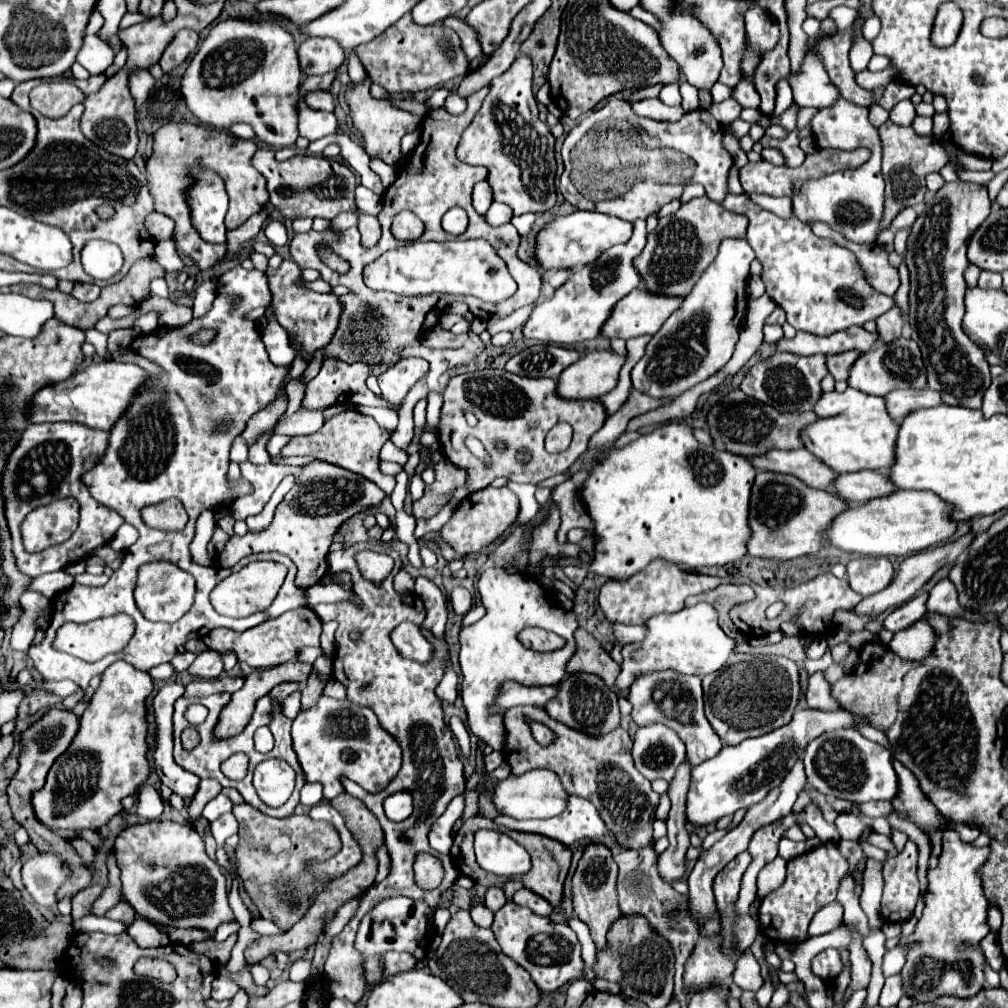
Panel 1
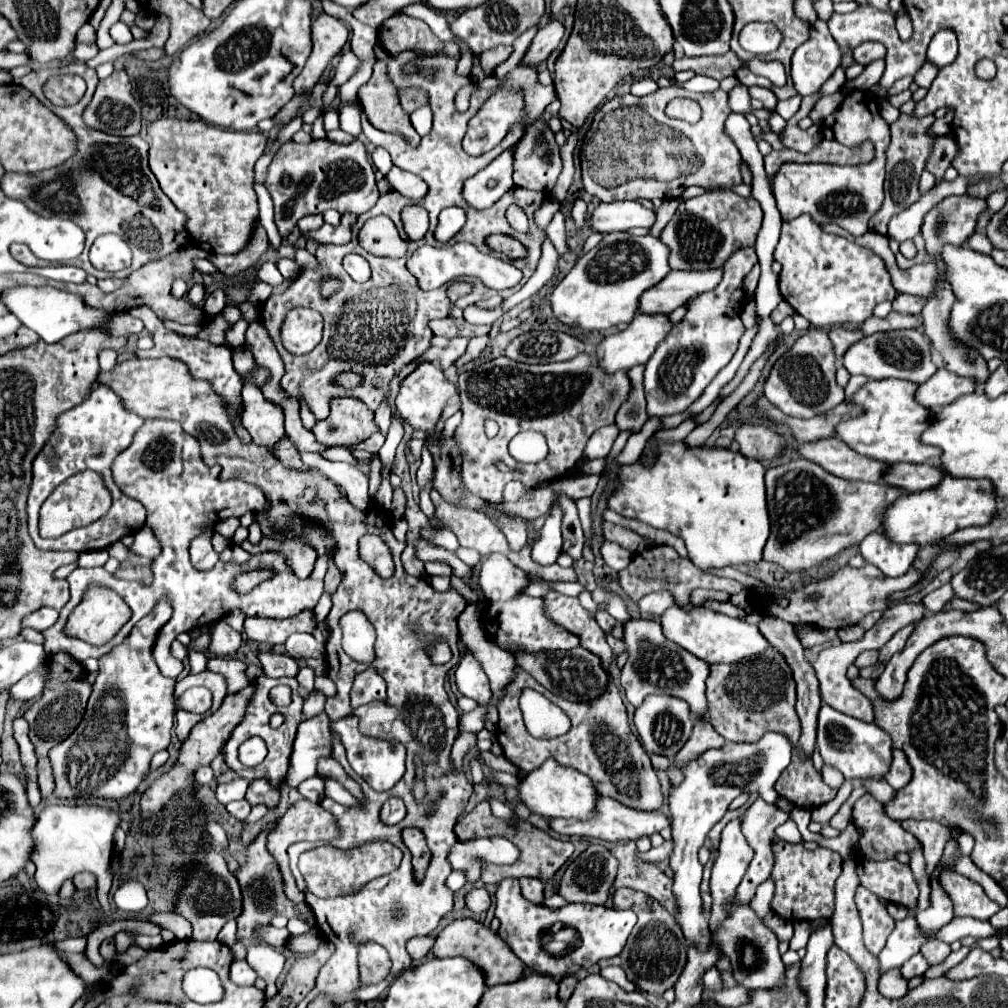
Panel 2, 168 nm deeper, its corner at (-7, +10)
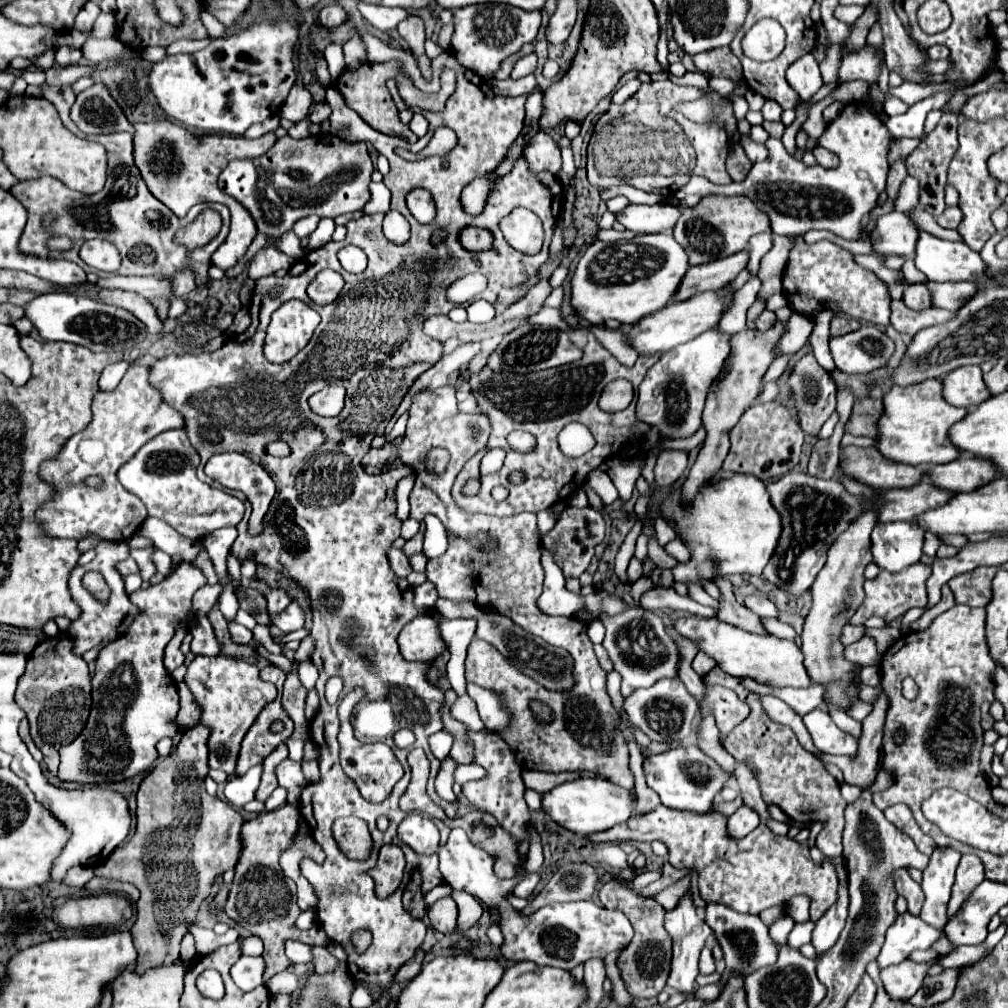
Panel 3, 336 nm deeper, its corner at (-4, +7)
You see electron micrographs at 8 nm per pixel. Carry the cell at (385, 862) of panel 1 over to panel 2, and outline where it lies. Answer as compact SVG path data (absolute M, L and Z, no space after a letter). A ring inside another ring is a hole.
M325 780L325 794L329 796L329 798L333 798L335 802L339 802L339 804L345 804L345 806L357 806L357 798L353 798L339 782L335 782L335 780Z

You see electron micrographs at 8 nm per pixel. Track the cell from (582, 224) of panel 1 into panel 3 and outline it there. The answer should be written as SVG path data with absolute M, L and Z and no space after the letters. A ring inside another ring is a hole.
M670 203L658 205L628 205L618 213L618 221L634 233L660 233L674 229L682 211Z

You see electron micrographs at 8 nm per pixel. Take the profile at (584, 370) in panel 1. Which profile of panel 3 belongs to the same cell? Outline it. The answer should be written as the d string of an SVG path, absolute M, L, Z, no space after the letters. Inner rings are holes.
M726 285L718 291L696 293L690 299L684 299L682 303L674 301L674 303L670 303L670 307L664 307L662 311L656 311L654 315L646 315L646 319L640 319L636 325L632 325L628 339L630 339L630 343L634 343L634 347L640 355L666 353L672 347L686 343L704 331L714 329L720 323L724 311L732 307L734 295L736 295L736 289L732 285Z

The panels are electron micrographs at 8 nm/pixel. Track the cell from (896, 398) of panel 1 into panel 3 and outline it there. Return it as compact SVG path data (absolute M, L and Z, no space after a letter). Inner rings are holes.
M978 365L960 367L944 377L944 399L956 407L976 409L982 401L990 397L988 387L982 381L982 371Z

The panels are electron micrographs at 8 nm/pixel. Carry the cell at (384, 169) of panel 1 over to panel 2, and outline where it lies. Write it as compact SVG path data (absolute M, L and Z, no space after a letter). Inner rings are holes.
M393 166L387 174L387 180L392 189L401 192L403 196L409 196L409 198L423 198L427 194L427 184L417 175L405 172L397 166Z

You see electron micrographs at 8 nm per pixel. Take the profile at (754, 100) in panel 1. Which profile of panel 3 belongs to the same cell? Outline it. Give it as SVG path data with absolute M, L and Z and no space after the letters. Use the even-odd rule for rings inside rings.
M766 101L764 107L762 107L762 115L764 115L764 119L768 119L768 121L780 121L782 109L778 107L778 103L774 103L774 101Z

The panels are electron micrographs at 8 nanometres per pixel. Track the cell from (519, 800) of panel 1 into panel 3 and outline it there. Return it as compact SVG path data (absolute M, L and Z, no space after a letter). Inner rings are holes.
M576 779L554 787L544 793L544 811L552 821L570 829L578 835L592 835L600 831L608 831L614 825L620 825L632 817L632 807L636 803L636 793L626 791L620 785L614 785L606 779Z

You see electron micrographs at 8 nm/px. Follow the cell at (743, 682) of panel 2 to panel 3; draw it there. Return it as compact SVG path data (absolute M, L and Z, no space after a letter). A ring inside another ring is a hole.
M714 667L706 677L704 683L710 685L724 685L732 689L744 703L750 705L750 717L742 723L742 727L736 727L726 739L724 747L726 751L738 759L744 761L760 779L762 797L770 805L778 805L790 819L798 823L822 823L822 833L818 835L818 849L828 857L842 855L842 829L844 829L844 809L846 801L840 795L838 781L824 769L822 761L808 753L796 739L794 731L786 725L780 725L772 721L762 705L760 699L754 693L748 693L742 683L736 677L726 675L720 667Z

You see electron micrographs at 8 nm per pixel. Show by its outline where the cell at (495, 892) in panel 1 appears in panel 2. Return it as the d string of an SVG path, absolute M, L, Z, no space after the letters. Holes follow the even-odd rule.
M475 888L467 894L467 908L471 912L485 912L493 904L493 894L487 892L485 888Z

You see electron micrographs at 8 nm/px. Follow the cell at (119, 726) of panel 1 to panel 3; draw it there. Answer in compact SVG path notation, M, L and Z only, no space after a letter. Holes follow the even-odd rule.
M182 563L172 577L130 595L130 601L138 607L138 615L128 631L114 643L108 643L96 659L92 711L82 735L60 751L62 761L58 777L62 781L102 785L134 777L156 761L156 743L162 737L174 737L178 733L178 691L162 663L164 647L178 627L188 629L194 621L190 601L204 583L206 579L200 569L192 567L192 563ZM122 733L126 735L124 743Z

